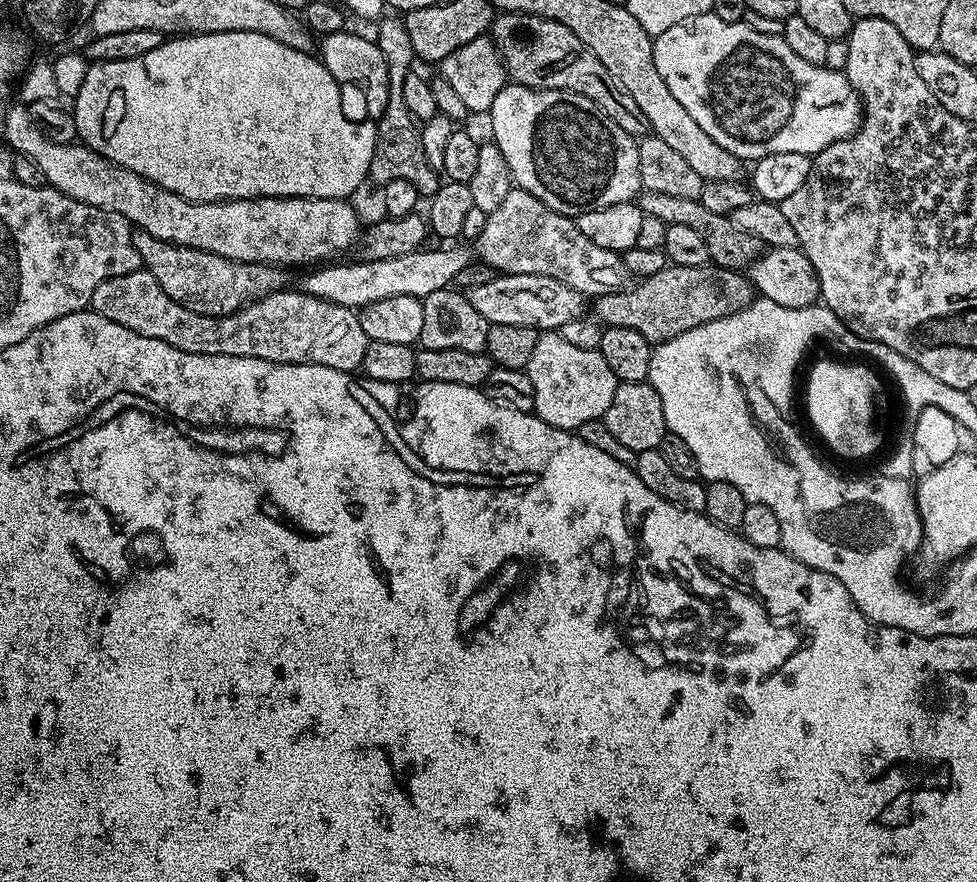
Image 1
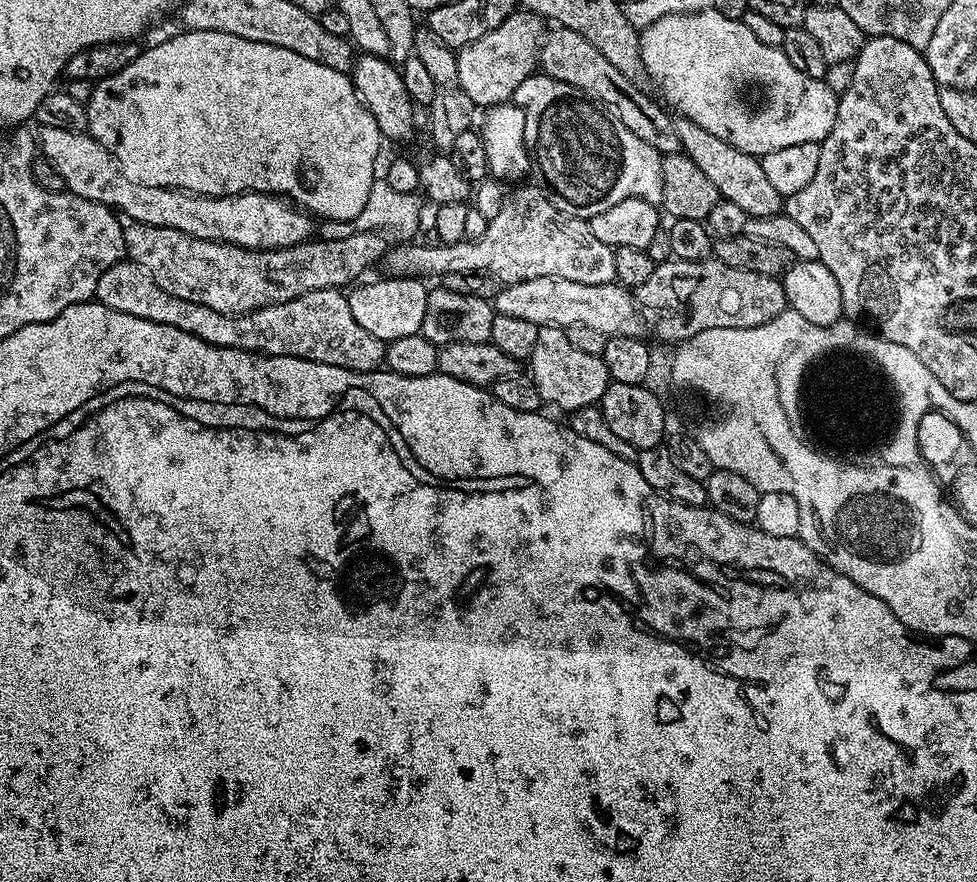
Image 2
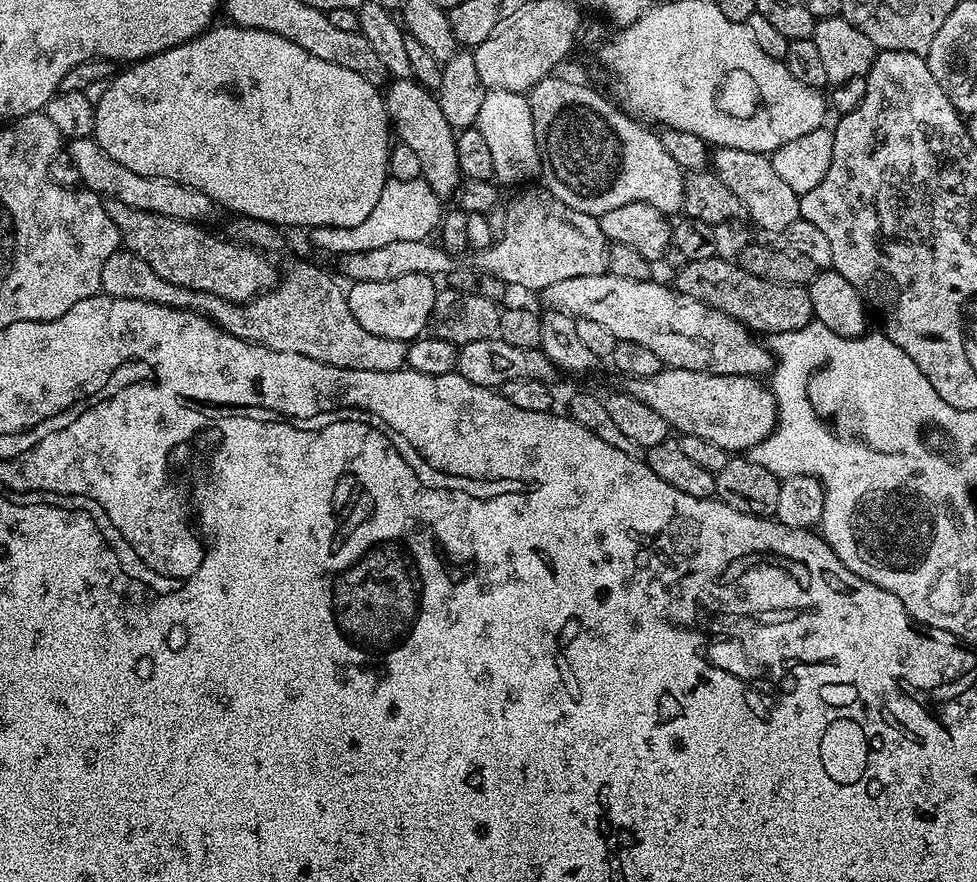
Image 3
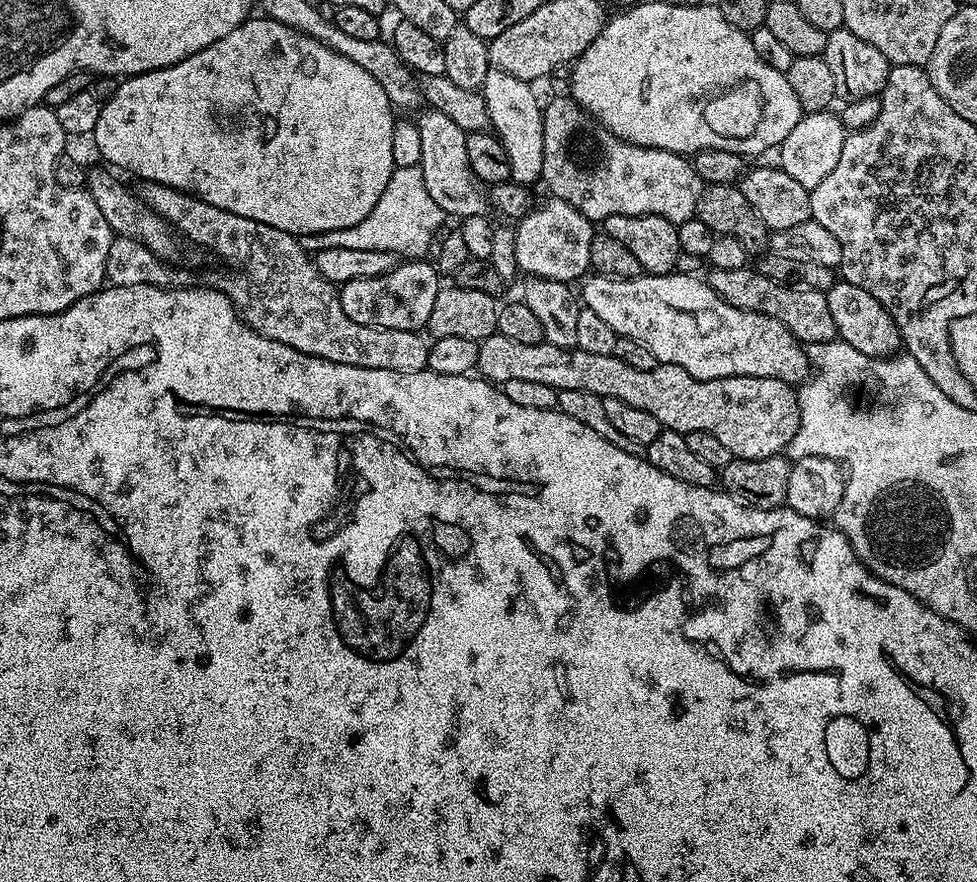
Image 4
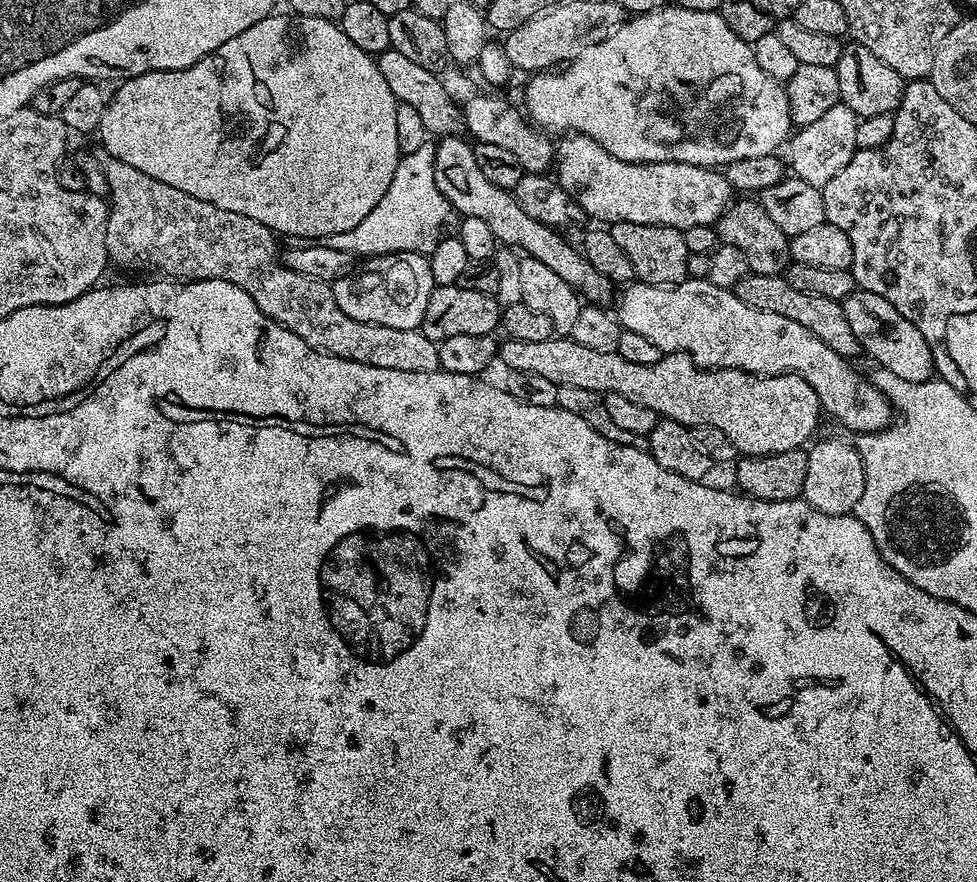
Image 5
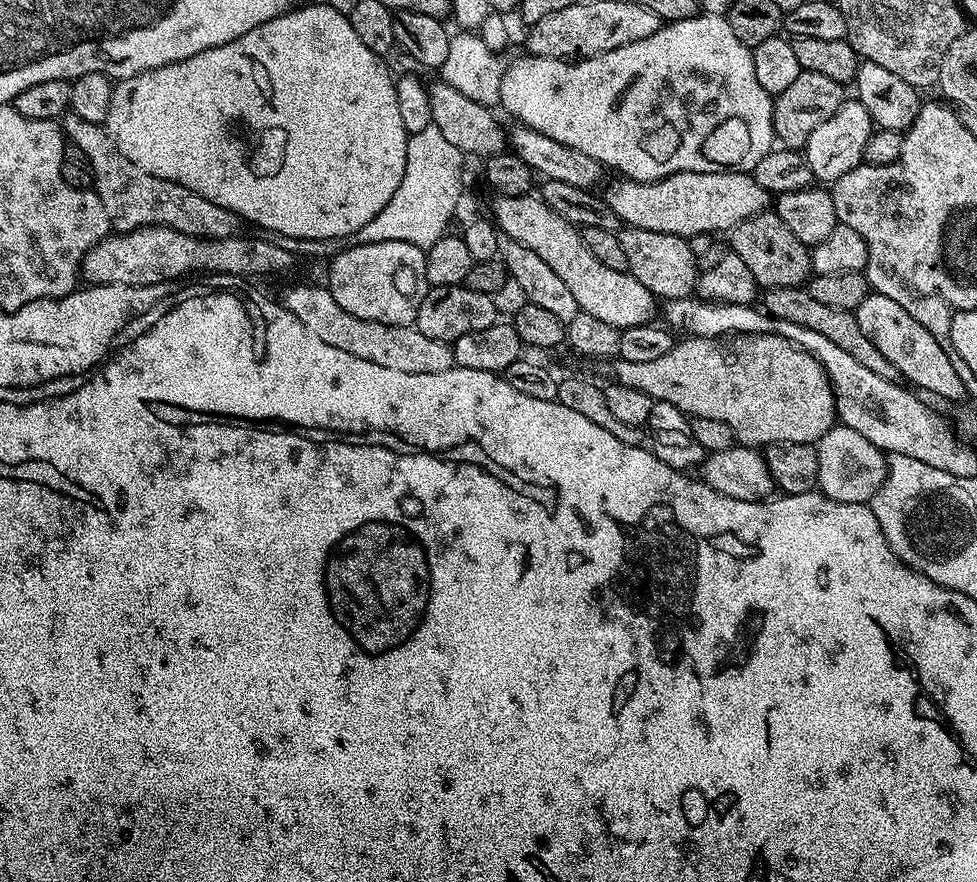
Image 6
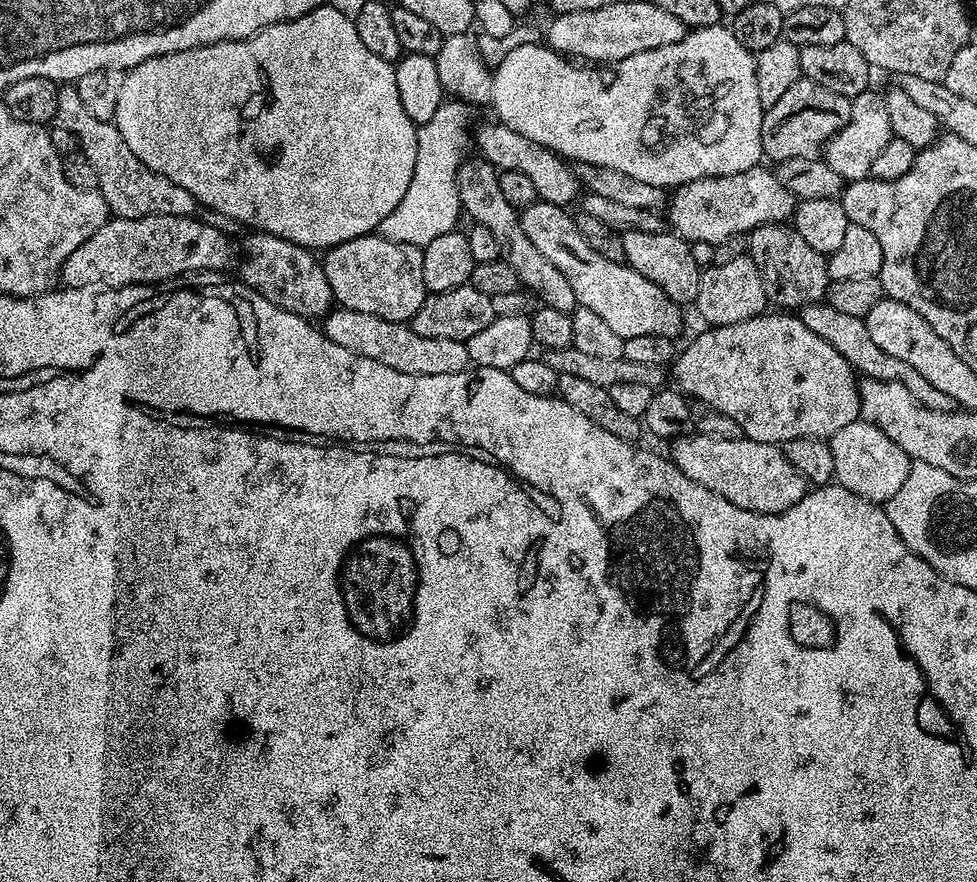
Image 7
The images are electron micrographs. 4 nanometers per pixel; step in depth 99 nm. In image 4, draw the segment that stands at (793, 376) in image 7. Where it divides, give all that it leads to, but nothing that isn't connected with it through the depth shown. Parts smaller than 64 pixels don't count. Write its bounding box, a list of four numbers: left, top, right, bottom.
[476,334,800,460]

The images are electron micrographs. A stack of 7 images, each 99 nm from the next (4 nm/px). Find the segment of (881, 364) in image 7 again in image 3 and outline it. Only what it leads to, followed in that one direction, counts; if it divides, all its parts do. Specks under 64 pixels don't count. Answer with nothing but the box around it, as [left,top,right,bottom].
[674,255,814,334]

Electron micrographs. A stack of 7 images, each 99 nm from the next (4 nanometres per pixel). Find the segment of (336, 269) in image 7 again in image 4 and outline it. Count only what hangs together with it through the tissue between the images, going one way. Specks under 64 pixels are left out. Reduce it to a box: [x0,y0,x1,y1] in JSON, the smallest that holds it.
[339,258,442,332]

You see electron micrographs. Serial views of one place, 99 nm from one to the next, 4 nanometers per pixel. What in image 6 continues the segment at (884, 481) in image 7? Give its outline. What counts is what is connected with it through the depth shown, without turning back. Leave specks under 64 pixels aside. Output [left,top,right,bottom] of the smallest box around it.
[814,423,888,504]

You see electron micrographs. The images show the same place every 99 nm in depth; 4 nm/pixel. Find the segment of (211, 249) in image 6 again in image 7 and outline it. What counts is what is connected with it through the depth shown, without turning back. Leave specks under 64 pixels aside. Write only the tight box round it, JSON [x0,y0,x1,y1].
[60,216,232,288]

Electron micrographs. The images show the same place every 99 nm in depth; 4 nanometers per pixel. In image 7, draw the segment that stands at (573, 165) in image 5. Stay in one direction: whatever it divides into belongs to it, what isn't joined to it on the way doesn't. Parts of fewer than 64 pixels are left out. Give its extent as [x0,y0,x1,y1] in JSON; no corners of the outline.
[666,166,797,245]

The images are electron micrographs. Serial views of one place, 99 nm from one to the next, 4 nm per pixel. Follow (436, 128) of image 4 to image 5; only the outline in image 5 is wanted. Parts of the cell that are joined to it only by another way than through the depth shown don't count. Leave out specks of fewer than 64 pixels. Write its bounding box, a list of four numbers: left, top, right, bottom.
[435,134,614,306]

